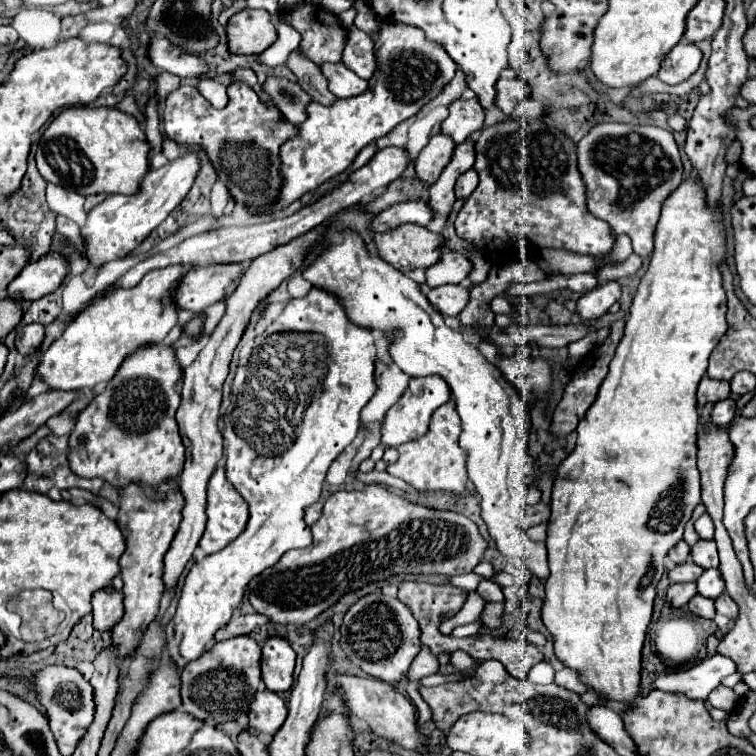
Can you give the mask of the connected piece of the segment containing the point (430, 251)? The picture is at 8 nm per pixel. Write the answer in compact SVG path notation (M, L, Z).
M400 224L384 234L374 234L374 244L382 260L400 272L430 268L442 256L442 234L418 224Z

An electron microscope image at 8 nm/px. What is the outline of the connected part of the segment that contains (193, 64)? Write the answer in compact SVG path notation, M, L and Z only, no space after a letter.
M152 36L150 46L148 46L148 58L156 68L162 68L170 74L176 76L190 76L190 78L200 78L208 66L204 60L200 60L194 54L186 54L170 44L170 40L162 36Z

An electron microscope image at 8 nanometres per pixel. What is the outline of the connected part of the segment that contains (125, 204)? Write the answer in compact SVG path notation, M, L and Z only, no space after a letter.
M186 154L178 160L168 162L162 168L150 170L142 178L142 184L136 194L130 194L130 196L112 194L102 204L92 208L88 212L86 224L80 228L80 232L84 236L84 248L86 248L84 254L90 262L90 266L98 270L106 262L126 258L136 246L140 246L146 240L146 236L156 226L160 226L176 206L180 206L180 202L184 200L184 196L188 194L188 190L194 184L198 168L200 168L198 156Z

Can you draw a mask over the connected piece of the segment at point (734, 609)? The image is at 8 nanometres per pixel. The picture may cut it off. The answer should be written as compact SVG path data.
M724 592L716 598L716 612L724 614L728 618L736 618L738 616L738 604Z

